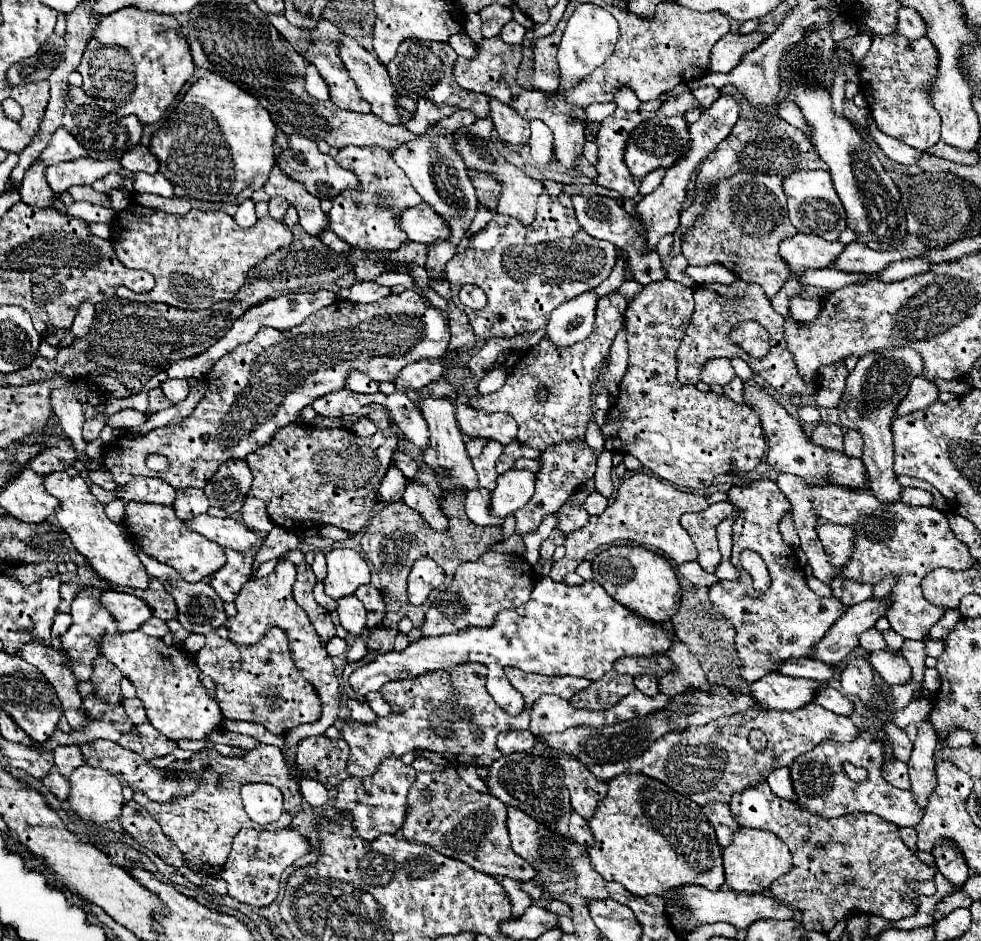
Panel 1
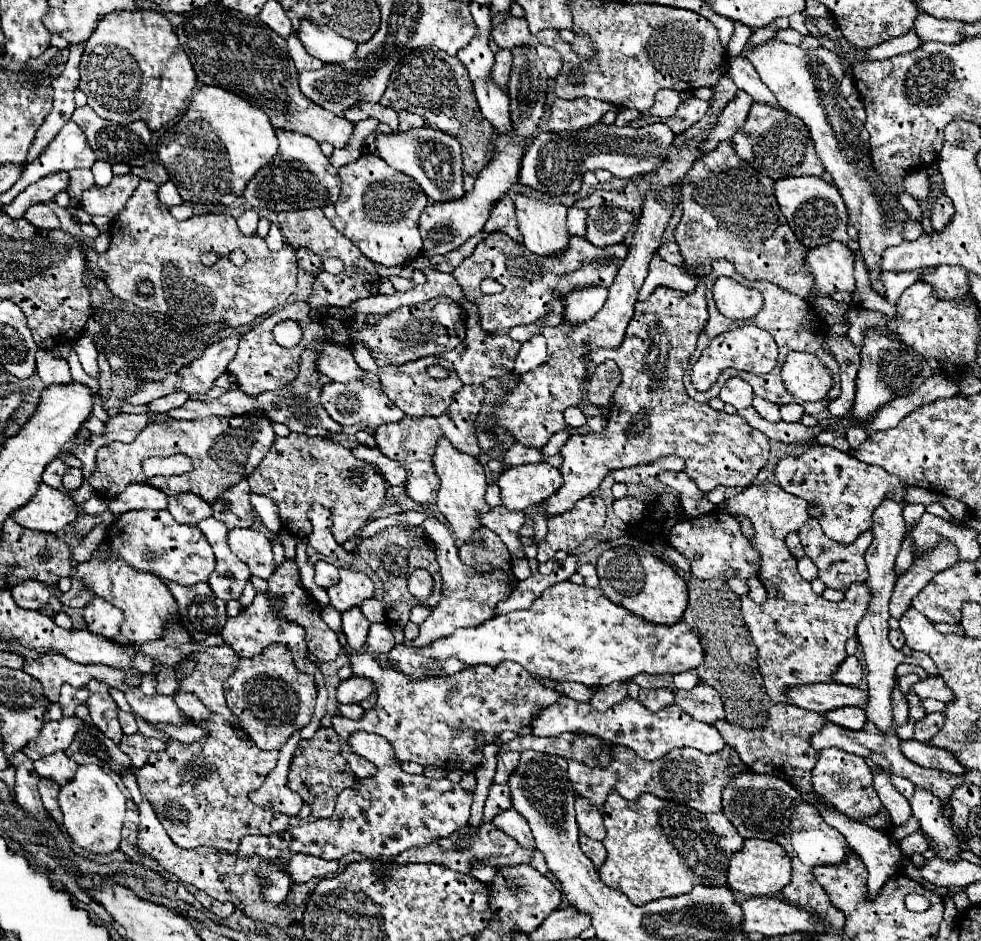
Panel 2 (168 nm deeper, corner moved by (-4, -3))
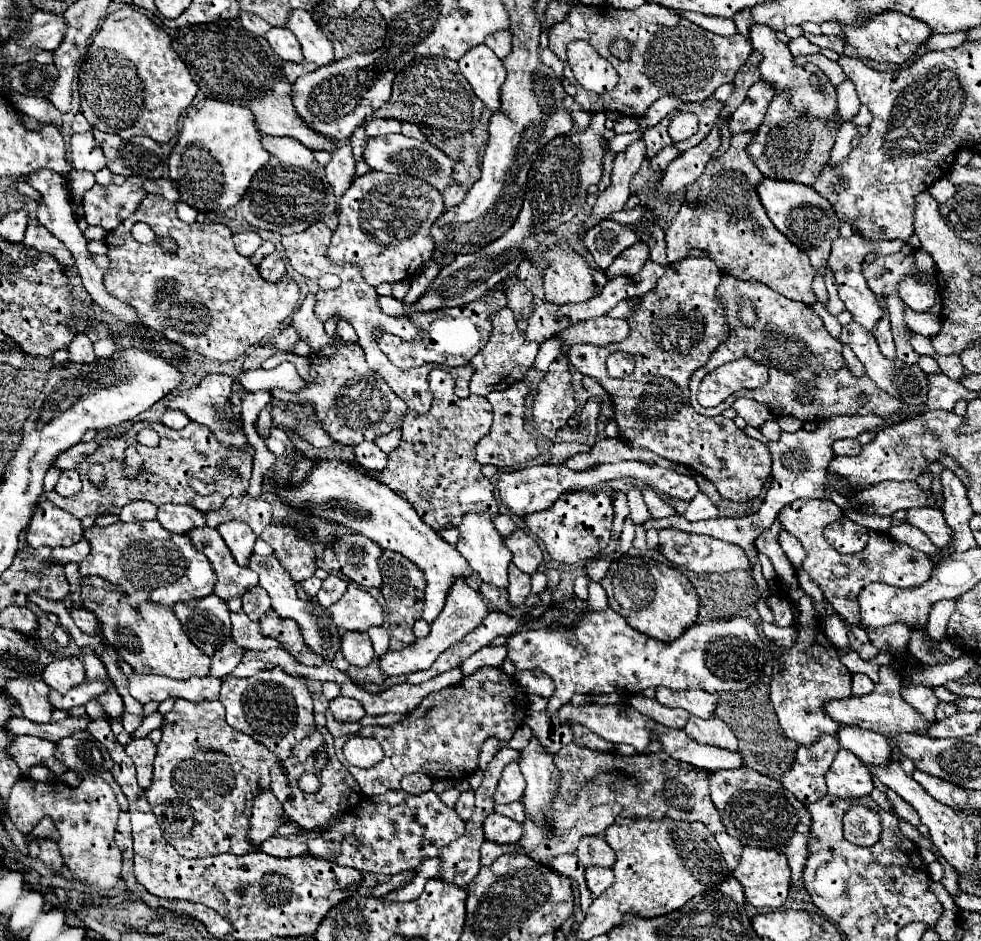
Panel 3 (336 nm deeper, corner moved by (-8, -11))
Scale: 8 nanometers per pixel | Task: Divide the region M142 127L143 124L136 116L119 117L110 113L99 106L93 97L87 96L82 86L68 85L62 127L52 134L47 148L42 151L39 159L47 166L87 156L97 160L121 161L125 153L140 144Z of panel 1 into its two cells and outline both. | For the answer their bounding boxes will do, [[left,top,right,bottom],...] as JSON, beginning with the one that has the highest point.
[[62,85,143,161],[39,127,87,166]]

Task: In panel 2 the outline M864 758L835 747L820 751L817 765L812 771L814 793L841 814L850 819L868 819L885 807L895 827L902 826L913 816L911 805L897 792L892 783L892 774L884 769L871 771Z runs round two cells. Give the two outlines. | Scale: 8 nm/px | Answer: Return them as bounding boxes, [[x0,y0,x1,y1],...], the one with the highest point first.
[[812,747,883,819],[873,769,913,827]]

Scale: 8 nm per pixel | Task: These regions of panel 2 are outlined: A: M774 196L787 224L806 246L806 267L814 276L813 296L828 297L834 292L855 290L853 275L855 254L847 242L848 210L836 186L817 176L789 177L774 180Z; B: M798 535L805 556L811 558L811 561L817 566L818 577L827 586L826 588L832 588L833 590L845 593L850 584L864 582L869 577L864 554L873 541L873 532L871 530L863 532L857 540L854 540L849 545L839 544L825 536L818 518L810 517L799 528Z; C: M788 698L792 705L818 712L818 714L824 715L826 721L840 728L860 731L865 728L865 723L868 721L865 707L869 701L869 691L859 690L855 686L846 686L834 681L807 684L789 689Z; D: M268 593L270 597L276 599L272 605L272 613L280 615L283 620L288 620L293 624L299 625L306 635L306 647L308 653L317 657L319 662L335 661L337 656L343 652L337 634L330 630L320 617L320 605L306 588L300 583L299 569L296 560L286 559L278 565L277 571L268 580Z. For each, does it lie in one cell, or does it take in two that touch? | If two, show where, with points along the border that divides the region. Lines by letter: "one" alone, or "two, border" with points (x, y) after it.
A: two, border (846, 243), (839, 240), (831, 240), (808, 249)
B: one
C: two, border (864, 709), (857, 705), (846, 705), (833, 708), (823, 714)
D: one

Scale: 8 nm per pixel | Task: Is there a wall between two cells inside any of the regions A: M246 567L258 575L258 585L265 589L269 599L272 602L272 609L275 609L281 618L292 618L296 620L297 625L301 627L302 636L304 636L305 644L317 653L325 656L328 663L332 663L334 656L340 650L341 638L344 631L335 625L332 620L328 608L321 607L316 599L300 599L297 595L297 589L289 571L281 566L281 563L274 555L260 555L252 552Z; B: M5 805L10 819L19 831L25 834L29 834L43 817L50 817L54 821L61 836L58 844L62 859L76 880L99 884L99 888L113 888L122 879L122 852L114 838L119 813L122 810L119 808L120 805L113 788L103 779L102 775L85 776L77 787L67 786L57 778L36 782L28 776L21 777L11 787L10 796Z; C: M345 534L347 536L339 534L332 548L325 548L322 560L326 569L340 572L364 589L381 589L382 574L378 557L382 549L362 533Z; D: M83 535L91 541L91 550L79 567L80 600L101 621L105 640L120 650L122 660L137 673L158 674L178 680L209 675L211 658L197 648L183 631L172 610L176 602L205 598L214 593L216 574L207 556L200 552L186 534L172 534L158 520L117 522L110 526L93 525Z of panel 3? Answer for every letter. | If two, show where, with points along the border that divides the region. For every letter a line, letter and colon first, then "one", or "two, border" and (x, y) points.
A: one
B: one
C: one
D: two, border (81, 576), (93, 574), (108, 579), (135, 606), (150, 599), (171, 607)

